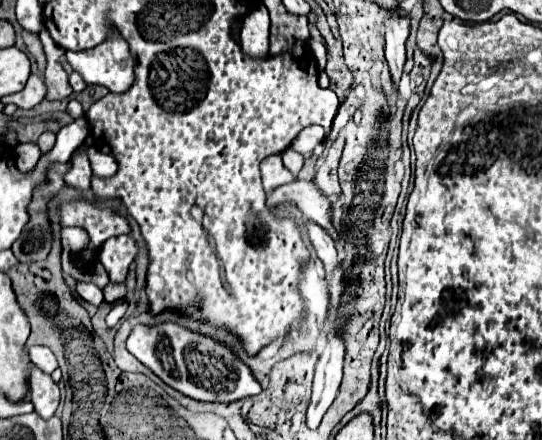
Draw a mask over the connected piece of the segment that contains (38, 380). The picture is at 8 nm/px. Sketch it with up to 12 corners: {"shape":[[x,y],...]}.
{"shape":[[37,366],[31,372],[35,412],[51,418],[59,386]]}

